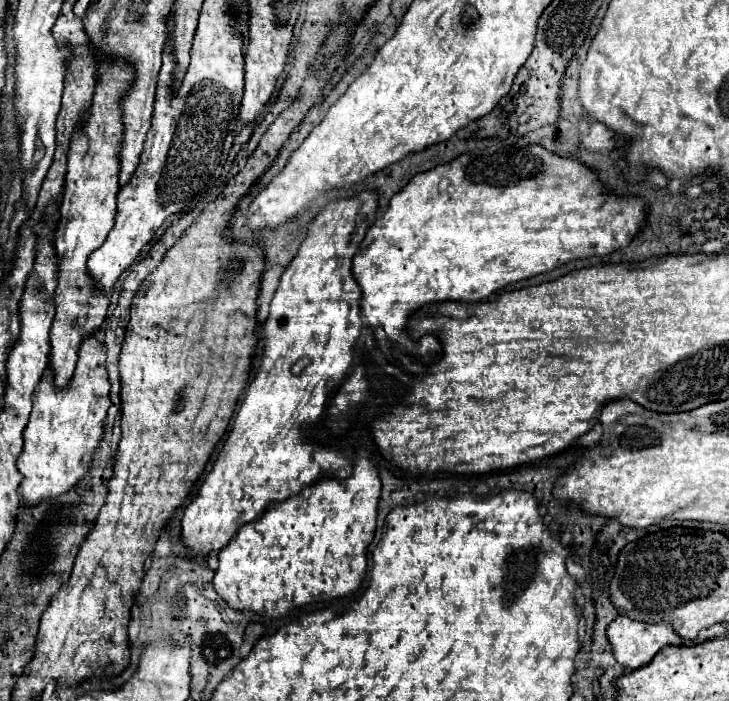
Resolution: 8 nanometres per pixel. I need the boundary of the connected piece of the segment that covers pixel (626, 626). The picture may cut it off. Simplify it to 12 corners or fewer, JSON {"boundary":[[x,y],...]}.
{"boundary":[[618,615],[606,629],[616,661],[638,669],[682,639],[666,623]]}

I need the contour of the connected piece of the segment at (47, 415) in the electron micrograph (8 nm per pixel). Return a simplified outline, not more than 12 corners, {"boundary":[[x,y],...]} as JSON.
{"boundary":[[82,341],[32,393],[18,457],[30,507],[90,467],[110,407],[106,345]]}

